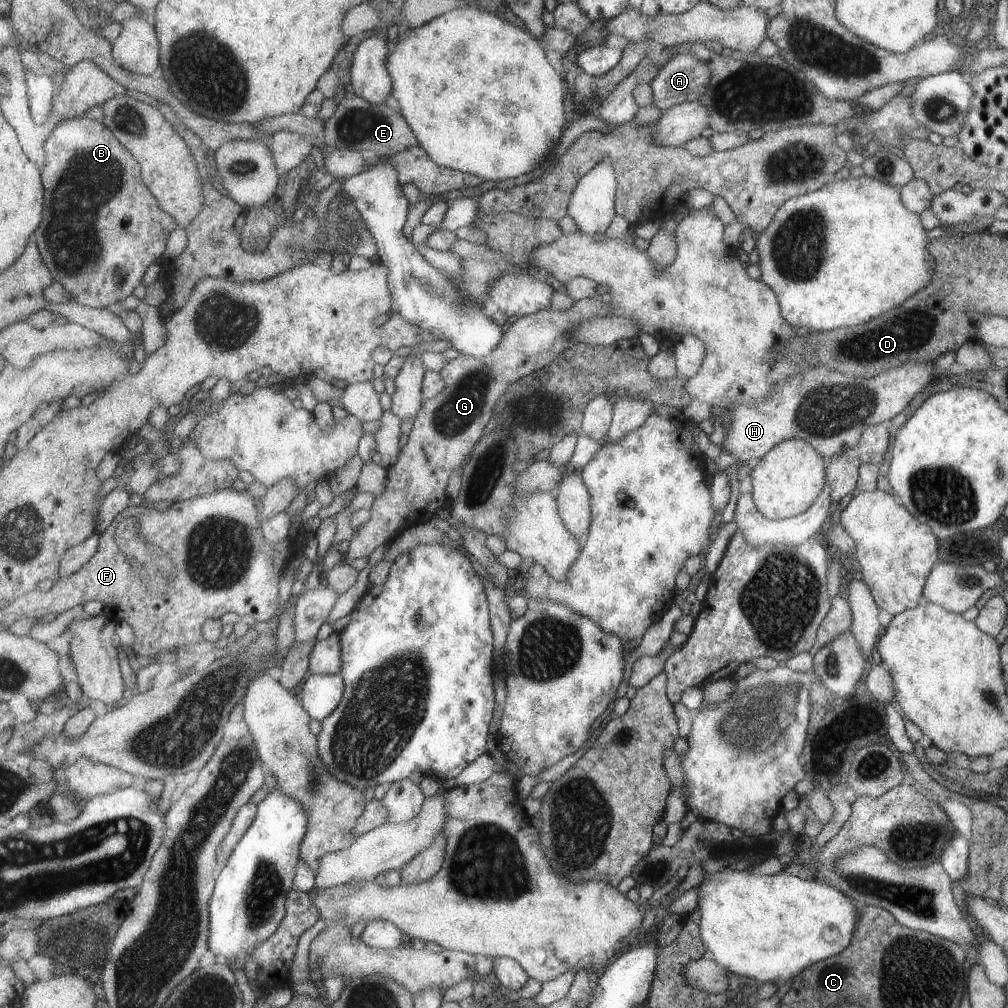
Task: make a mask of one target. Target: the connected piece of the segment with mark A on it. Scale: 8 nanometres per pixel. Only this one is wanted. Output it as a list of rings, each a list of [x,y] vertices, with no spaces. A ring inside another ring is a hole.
[[[675,53],[667,59],[649,82],[653,106],[668,109],[679,103],[697,101],[710,77],[706,62],[689,53]]]

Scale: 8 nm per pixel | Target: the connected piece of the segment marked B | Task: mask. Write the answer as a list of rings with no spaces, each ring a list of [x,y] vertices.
[[[80,117],[79,119],[61,120],[46,140],[46,165],[42,170],[42,181],[44,184],[44,203],[45,210],[43,211],[43,222],[39,225],[39,230],[35,232],[33,238],[39,245],[44,261],[53,273],[54,280],[59,281],[72,294],[72,300],[76,303],[87,305],[88,307],[95,307],[96,309],[104,309],[115,302],[122,303],[127,300],[135,288],[139,284],[143,284],[143,278],[149,270],[151,264],[160,263],[161,258],[165,257],[165,250],[167,250],[167,238],[173,230],[179,228],[177,219],[168,212],[165,212],[160,207],[160,202],[157,197],[151,192],[151,189],[144,183],[142,177],[142,168],[135,155],[123,146],[123,143],[115,136],[115,133],[102,121],[97,119],[89,119],[87,117]]]

